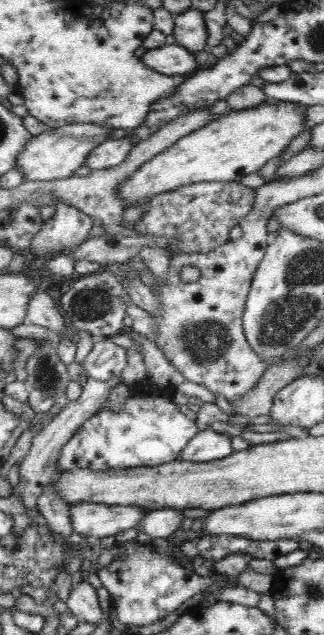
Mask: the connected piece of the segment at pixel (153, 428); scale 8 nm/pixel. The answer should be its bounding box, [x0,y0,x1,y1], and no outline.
[57,330,200,471]

